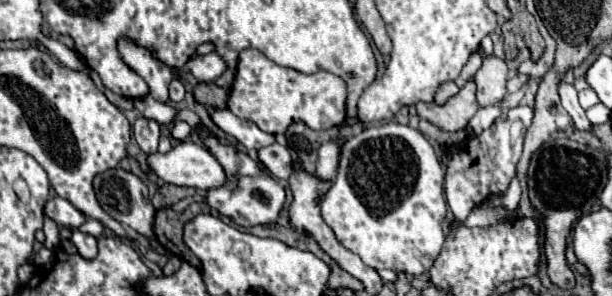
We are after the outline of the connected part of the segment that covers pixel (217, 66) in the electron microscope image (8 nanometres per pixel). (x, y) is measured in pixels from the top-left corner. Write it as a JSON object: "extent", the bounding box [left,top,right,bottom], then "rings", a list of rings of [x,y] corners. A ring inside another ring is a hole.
{"extent":[185,52,227,82],"rings":[[[211,52],[211,54],[205,54],[205,56],[193,56],[185,64],[185,68],[199,82],[213,82],[215,78],[219,78],[225,72],[227,64],[225,64],[225,60],[217,52]]]}

